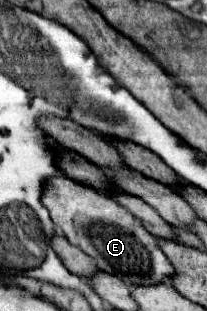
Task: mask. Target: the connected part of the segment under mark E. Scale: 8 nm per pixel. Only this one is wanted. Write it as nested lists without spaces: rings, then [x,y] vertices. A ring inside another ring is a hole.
[[[59,174],[47,182],[41,202],[49,210],[51,220],[57,224],[57,230],[71,244],[79,246],[87,256],[91,256],[103,272],[123,278],[129,288],[161,284],[165,282],[165,278],[171,278],[175,274],[171,262],[159,248],[157,238],[149,234],[143,224],[111,196],[83,186],[67,178],[65,174]],[[73,216],[79,216],[83,234],[73,228]]]

